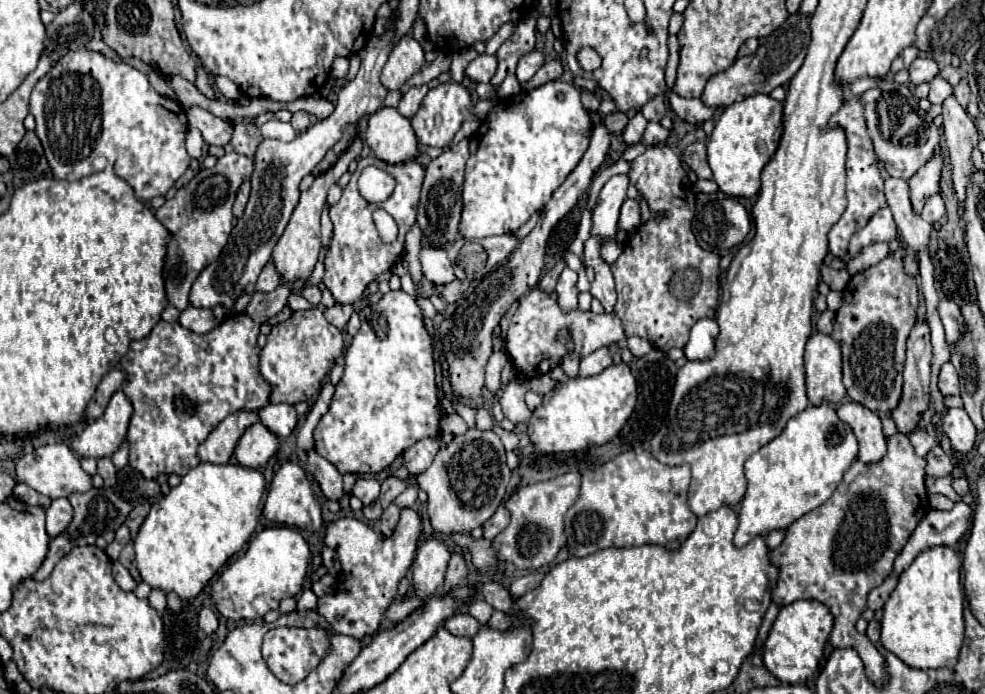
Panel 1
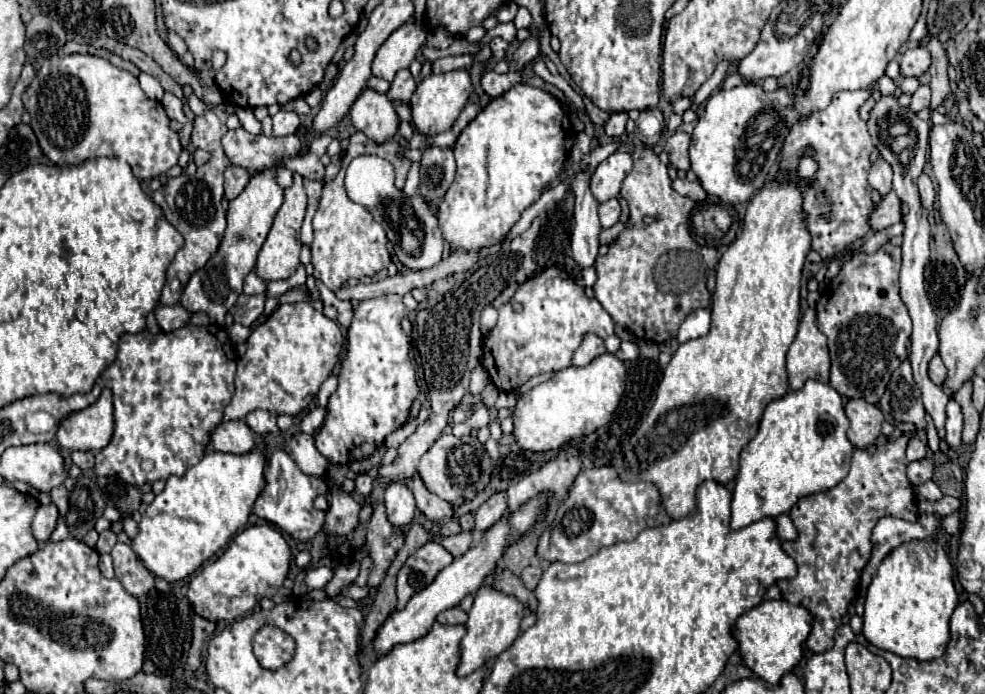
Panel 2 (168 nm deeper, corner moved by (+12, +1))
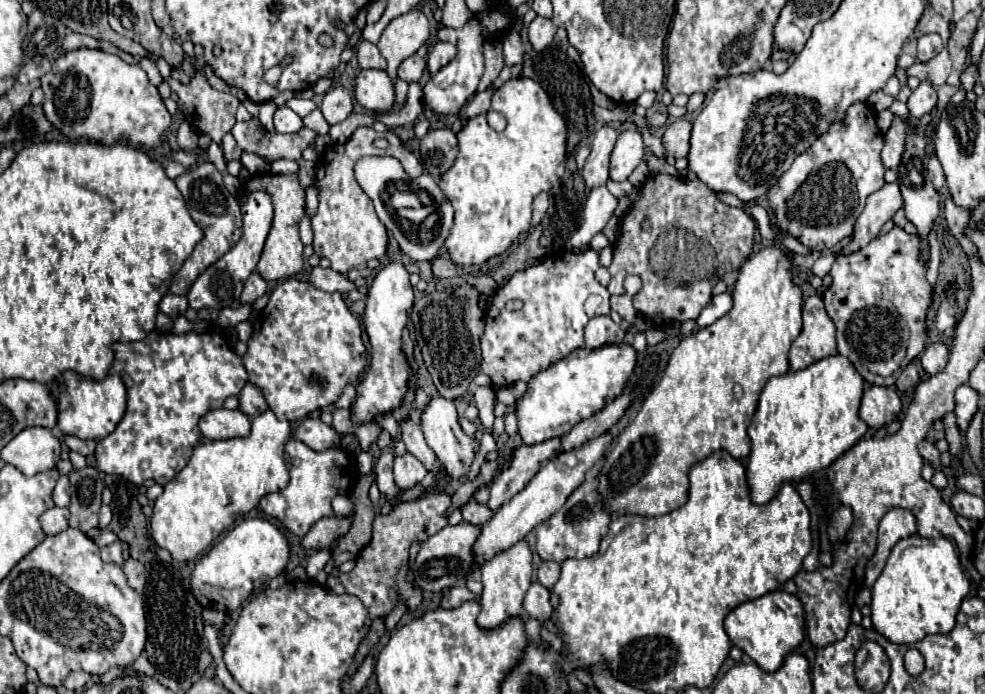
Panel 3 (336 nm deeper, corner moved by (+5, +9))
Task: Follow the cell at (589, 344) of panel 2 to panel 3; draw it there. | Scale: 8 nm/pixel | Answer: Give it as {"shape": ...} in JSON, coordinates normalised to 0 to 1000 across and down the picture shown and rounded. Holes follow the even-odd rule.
{"shape":[[[601,457],[601,463],[597,463],[595,468],[595,503],[607,503],[619,494],[631,494],[634,488],[634,477],[617,457]]]}

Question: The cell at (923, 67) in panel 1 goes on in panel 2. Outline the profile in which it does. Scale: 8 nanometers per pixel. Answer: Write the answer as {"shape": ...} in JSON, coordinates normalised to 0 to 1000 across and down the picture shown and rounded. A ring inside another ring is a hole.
{"shape":[[[927,68],[917,76],[915,105],[919,111],[933,111],[943,99],[943,94],[945,94],[943,71],[941,68]]]}

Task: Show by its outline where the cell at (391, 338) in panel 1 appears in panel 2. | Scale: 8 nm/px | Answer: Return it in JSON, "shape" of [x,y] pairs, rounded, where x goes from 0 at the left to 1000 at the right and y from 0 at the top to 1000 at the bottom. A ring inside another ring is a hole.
{"shape":[[[389,425],[383,431],[371,431],[362,439],[358,465],[352,474],[352,514],[346,526],[344,558],[334,575],[332,604],[328,615],[320,624],[320,641],[324,653],[330,656],[334,664],[350,667],[350,659],[354,664],[364,664],[369,659],[375,659],[381,650],[381,644],[385,644],[397,621],[411,612],[417,581],[425,566],[425,558],[421,549],[421,532],[415,520],[415,491],[407,474],[407,463],[413,454],[415,454],[415,445],[409,439],[405,425]]]}

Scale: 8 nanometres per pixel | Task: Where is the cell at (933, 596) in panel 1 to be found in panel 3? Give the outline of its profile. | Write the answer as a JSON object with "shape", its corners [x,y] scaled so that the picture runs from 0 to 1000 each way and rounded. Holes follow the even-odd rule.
{"shape":[[[924,771],[914,777],[885,846],[885,901],[906,927],[930,927],[940,915],[960,915],[971,898],[977,863],[983,857],[981,834],[971,788],[960,774],[940,777]]]}

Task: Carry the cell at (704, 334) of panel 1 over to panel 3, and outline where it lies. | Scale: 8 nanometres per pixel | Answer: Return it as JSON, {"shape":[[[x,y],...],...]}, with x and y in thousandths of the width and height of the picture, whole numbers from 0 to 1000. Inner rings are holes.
{"shape":[[[737,419],[737,422],[733,422],[733,425],[723,428],[723,434],[711,448],[707,465],[709,465],[709,471],[719,471],[719,468],[723,468],[727,460],[735,457],[741,445],[743,445],[743,428],[741,428],[741,422]]]}

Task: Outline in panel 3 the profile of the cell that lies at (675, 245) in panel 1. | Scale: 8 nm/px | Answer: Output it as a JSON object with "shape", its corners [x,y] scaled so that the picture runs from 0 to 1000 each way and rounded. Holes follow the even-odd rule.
{"shape":[[[662,249],[650,272],[650,290],[642,295],[629,324],[629,339],[623,353],[623,373],[619,382],[619,422],[634,425],[631,408],[638,393],[646,393],[652,399],[652,419],[644,425],[644,445],[654,454],[662,471],[674,474],[678,465],[694,465],[698,460],[707,460],[711,445],[719,439],[723,431],[723,416],[731,405],[731,399],[741,388],[741,370],[749,370],[749,382],[761,367],[765,353],[768,321],[765,316],[749,298],[739,298],[727,287],[727,278],[715,267],[713,261],[690,261],[682,252]],[[654,313],[660,316],[660,330],[654,333],[650,324]]]}

